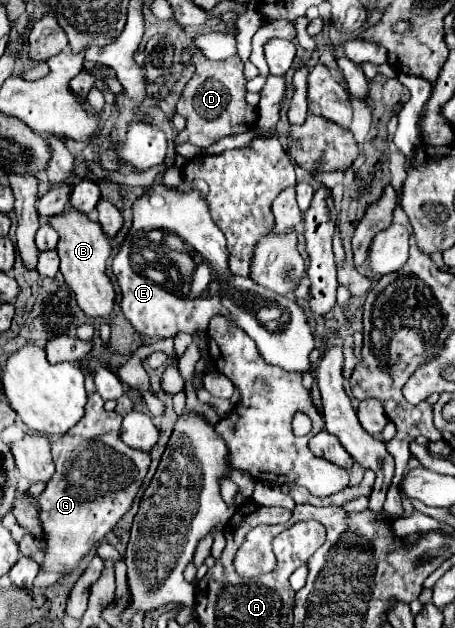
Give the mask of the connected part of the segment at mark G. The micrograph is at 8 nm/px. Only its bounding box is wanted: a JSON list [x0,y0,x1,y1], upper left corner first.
[38,393,150,575]

